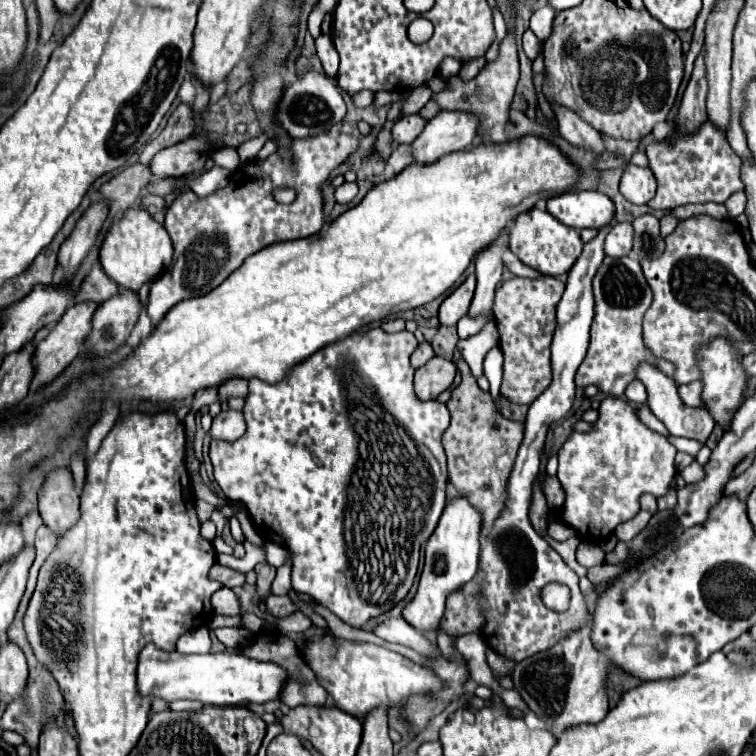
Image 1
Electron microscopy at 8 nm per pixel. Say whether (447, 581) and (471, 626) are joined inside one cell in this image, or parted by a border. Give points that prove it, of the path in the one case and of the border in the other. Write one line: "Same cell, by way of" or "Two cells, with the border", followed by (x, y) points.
Two cells, with the border (439, 630), (440, 619), (443, 619), (447, 598), (453, 592), (459, 591), (479, 573)

